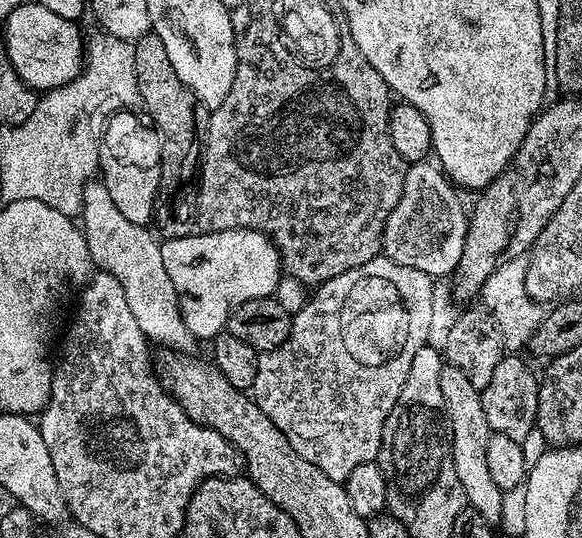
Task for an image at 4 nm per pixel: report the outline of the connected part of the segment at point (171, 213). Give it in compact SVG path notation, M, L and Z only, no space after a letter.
M148 34L134 41L134 45L139 98L142 107L147 107L146 115L153 121L153 127L163 142L163 157L159 163L159 195L155 198L153 224L163 240L185 238L197 228L195 215L199 197L197 177L201 167L201 105L193 90L177 78L169 62L169 54L165 54L165 46L161 46L161 38Z

